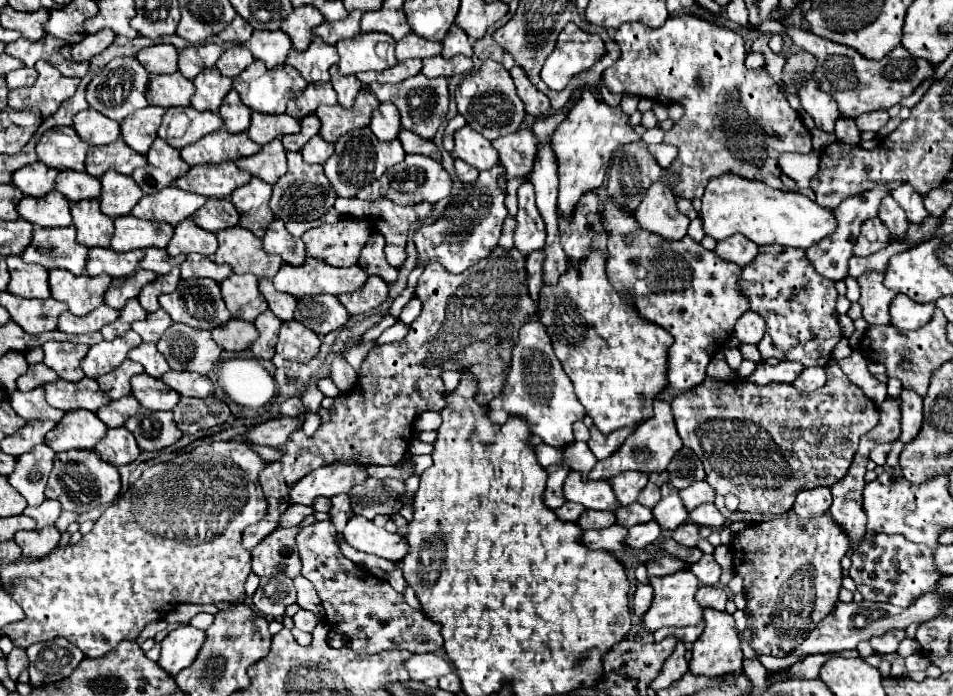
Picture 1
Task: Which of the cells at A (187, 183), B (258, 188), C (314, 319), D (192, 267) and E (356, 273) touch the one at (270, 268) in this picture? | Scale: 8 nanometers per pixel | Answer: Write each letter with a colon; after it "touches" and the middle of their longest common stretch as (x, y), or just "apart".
A: apart
B: touches (250, 231)
C: apart
D: touches (223, 263)
E: touches (277, 271)

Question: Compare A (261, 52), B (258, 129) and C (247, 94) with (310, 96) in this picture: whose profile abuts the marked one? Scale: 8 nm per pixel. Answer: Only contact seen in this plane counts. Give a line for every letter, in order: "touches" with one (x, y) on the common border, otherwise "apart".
A: apart
B: touches (292, 116)
C: touches (294, 96)

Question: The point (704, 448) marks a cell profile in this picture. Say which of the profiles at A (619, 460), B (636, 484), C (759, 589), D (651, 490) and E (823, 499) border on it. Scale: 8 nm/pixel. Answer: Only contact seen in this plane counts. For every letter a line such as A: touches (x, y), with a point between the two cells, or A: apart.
A: touches (675, 424)
B: apart
C: touches (780, 514)
D: apart
E: touches (807, 489)

